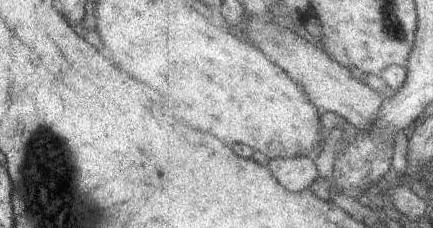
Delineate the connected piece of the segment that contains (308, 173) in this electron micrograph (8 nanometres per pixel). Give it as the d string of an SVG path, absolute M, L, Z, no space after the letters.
M305 155L277 157L269 168L275 172L275 176L279 176L283 186L293 193L308 190L320 178L315 162Z

